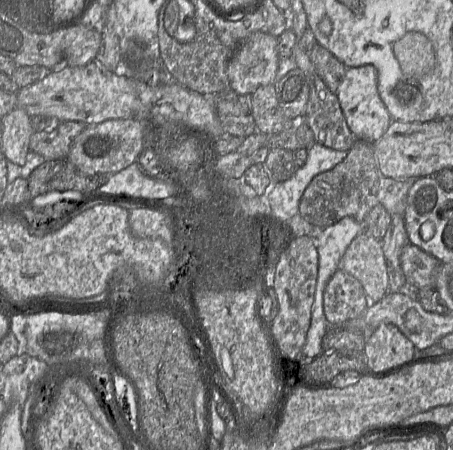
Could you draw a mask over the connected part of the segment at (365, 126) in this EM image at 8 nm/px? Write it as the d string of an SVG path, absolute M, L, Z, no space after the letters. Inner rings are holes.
M367 64L347 67L344 78L336 91L347 125L357 140L375 144L387 131L392 118L377 89L377 71Z

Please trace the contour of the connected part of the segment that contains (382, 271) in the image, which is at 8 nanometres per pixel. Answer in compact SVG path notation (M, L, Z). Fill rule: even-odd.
M362 232L348 246L338 265L338 269L361 283L367 295L367 308L389 292L387 264L381 241Z

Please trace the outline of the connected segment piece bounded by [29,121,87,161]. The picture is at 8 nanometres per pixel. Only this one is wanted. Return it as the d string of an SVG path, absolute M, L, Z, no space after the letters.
M60 122L51 131L34 132L29 150L43 156L45 160L65 159L72 141L85 129L83 122Z

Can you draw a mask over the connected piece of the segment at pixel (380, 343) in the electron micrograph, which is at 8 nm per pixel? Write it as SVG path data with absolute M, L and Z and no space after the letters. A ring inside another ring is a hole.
M380 324L366 341L363 353L367 367L384 373L402 370L418 356L414 344L393 324Z

